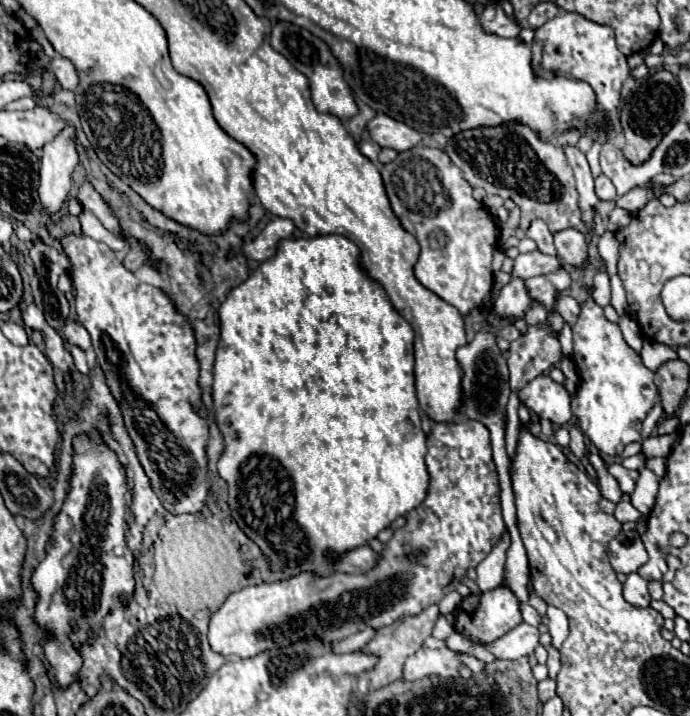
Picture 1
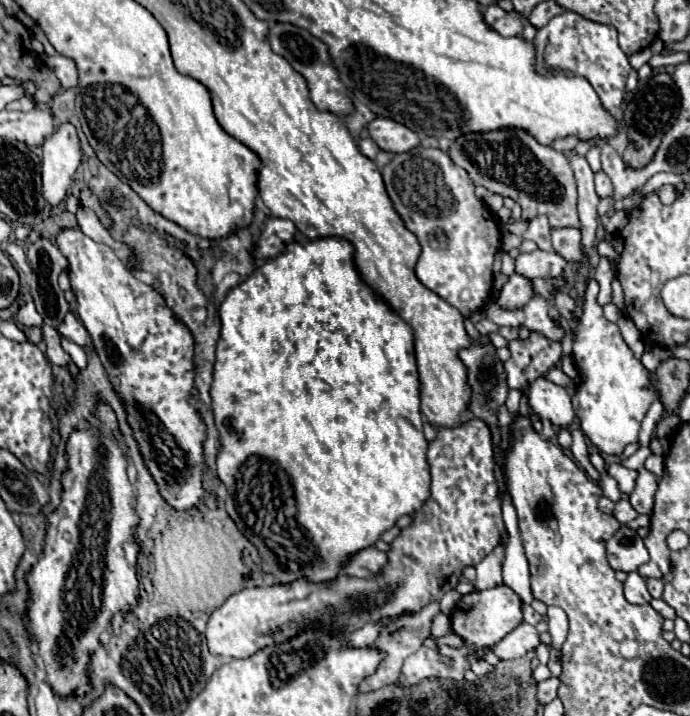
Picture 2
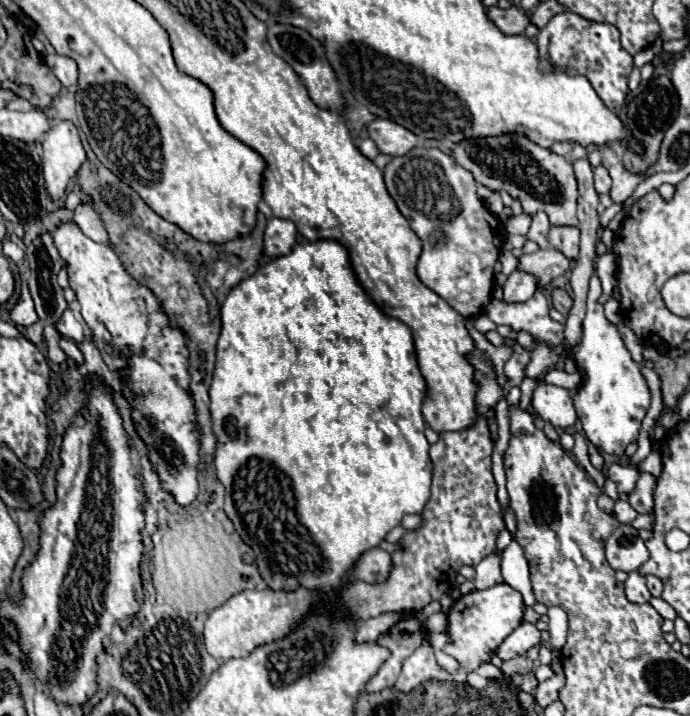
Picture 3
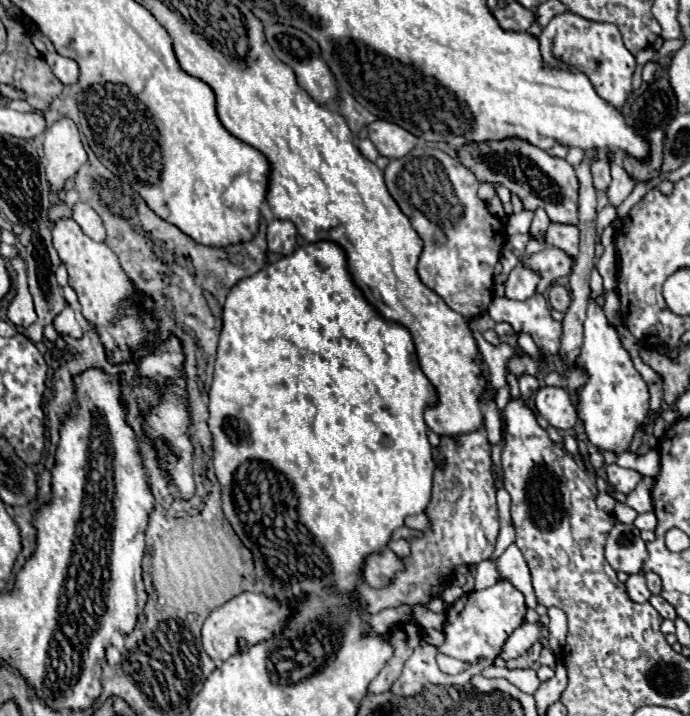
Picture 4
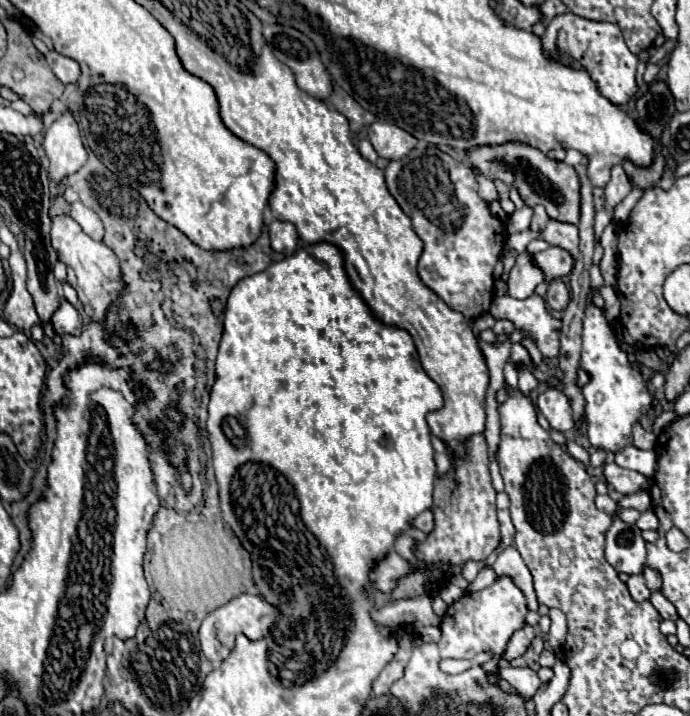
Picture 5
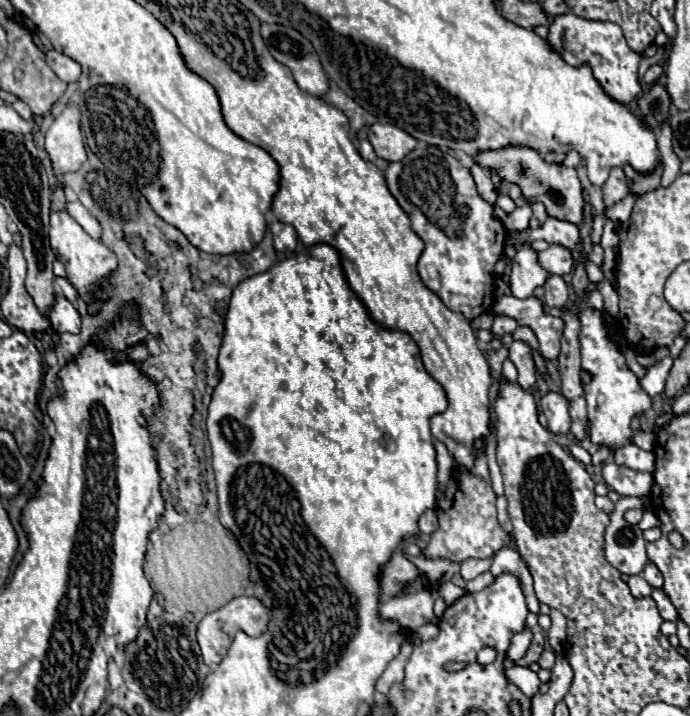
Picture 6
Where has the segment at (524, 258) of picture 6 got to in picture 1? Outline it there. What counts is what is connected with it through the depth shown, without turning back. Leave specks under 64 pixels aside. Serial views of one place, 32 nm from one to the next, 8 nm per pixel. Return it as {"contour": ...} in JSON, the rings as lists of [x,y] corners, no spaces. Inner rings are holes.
{"contour":[[[512,278],[502,290],[500,296],[494,302],[494,314],[506,314],[506,316],[522,316],[530,304],[528,288],[524,280]]]}

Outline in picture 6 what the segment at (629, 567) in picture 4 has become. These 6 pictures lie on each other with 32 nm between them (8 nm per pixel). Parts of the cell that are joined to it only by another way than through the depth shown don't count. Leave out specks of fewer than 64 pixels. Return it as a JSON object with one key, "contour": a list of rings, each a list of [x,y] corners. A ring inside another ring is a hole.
{"contour":[[[620,498],[610,514],[610,524],[606,526],[606,558],[608,562],[624,574],[640,574],[648,556],[646,540],[638,526],[630,526],[624,520],[628,508],[642,508],[642,498]]]}

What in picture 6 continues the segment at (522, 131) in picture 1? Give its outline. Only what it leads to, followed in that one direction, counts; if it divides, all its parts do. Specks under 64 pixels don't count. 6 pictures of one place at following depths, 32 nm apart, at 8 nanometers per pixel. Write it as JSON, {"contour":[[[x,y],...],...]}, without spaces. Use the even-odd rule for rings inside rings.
{"contour":[[[520,146],[480,152],[474,160],[482,168],[494,168],[504,182],[516,182],[522,188],[524,198],[528,202],[542,202],[550,216],[554,216],[558,220],[568,220],[572,224],[580,224],[580,220],[584,220],[586,200],[584,200],[584,190],[582,190],[582,184],[580,184],[574,168],[566,168],[562,164],[560,166],[546,164],[536,150],[520,148]]]}

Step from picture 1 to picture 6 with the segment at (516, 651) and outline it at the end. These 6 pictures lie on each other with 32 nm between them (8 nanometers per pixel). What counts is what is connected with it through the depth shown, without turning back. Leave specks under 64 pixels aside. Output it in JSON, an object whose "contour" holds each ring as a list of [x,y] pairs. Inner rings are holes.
{"contour":[[[524,628],[522,632],[518,632],[512,642],[510,642],[510,648],[508,648],[508,658],[510,660],[520,660],[524,658],[528,646],[530,646],[530,640],[532,640],[532,630]]]}

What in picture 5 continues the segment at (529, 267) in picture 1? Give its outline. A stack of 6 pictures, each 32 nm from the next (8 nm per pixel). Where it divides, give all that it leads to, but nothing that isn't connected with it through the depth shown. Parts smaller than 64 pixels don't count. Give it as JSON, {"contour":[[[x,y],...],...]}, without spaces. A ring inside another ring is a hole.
{"contour":[[[550,246],[548,250],[534,254],[534,262],[546,274],[544,284],[538,285],[535,289],[535,293],[540,296],[546,294],[546,286],[552,278],[562,278],[562,276],[570,274],[572,266],[574,266],[574,260],[572,260],[570,252],[564,252],[564,248],[560,248],[560,246]]]}

